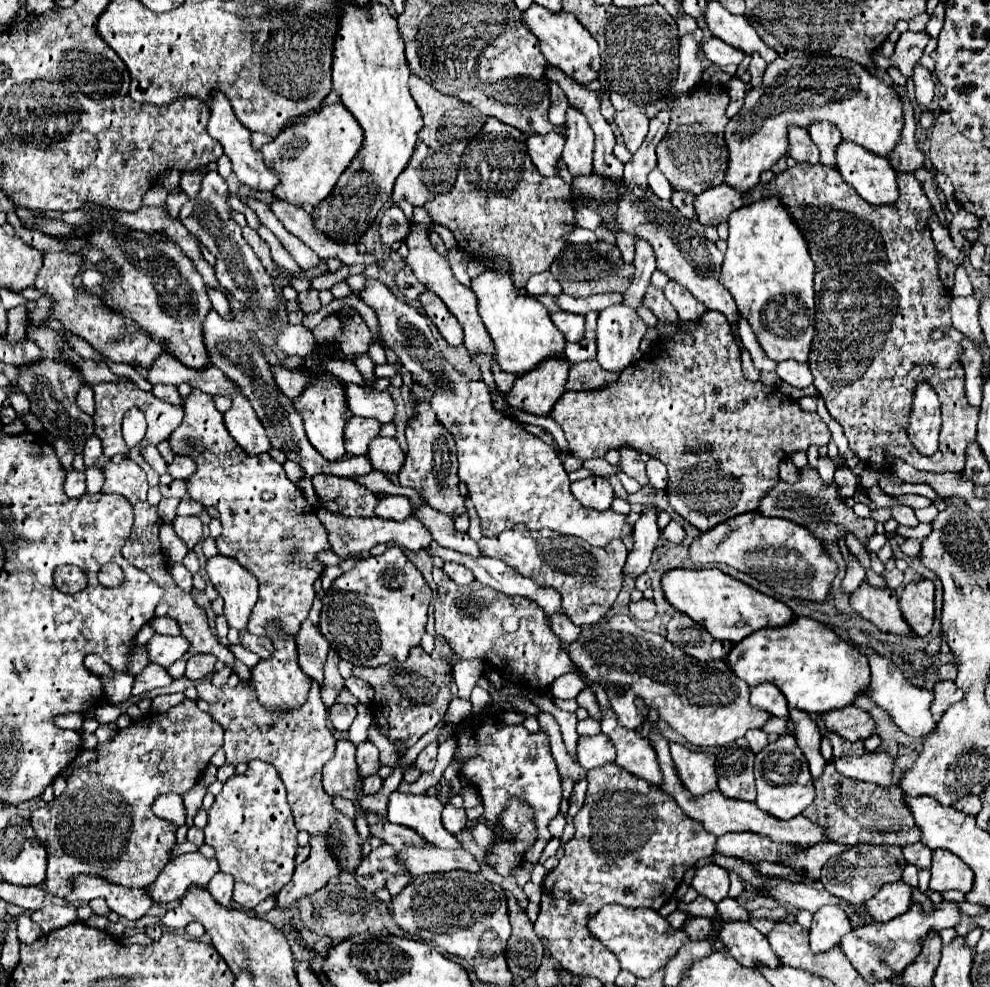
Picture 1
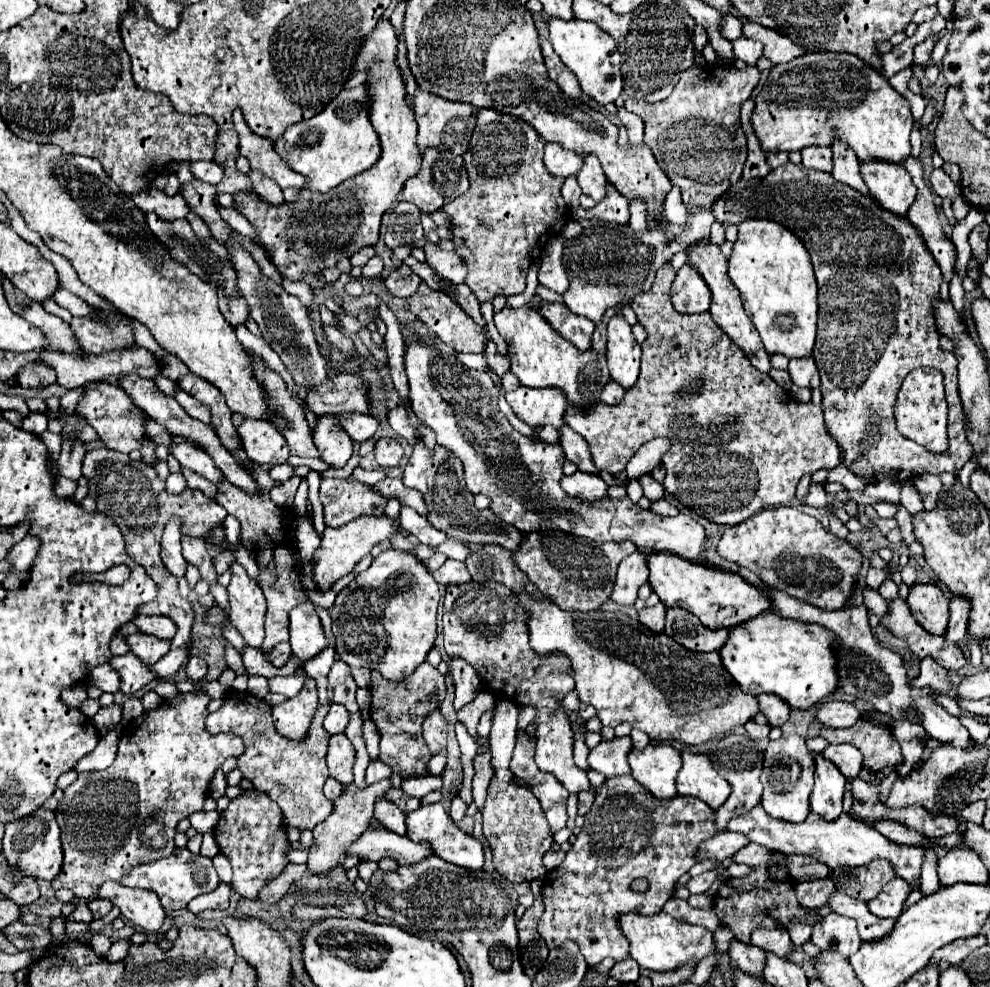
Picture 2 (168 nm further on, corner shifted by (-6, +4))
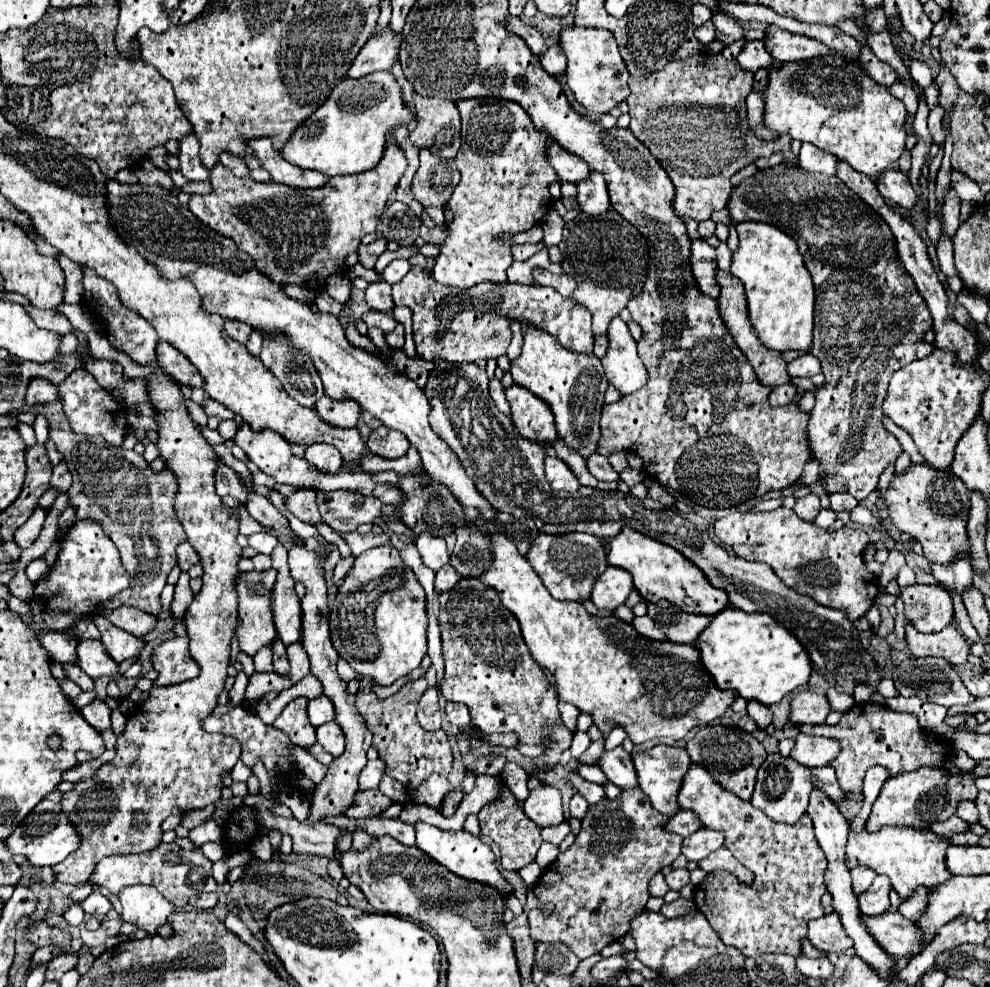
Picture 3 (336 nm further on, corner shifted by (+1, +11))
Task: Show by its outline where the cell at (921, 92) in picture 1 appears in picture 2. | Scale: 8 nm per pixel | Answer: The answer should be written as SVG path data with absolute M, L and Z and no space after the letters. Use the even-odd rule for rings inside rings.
M934 34L934 36L926 38L922 44L916 44L916 48L914 48L914 64L924 66L924 64L930 60L930 54L932 54L934 44L936 44L942 36L944 36L944 34Z

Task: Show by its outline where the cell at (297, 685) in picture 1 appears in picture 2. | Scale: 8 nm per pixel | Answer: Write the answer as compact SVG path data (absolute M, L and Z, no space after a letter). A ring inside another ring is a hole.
M306 678L304 686L306 688L300 692L300 696L290 698L284 704L272 708L276 732L290 740L302 740L306 736L314 712L318 708L318 694L316 694L314 680Z

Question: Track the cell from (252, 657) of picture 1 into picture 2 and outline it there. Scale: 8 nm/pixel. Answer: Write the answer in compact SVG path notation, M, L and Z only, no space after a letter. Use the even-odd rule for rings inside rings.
M249 676L247 692L248 691L252 696L264 699L266 694L269 692L268 679L263 676Z

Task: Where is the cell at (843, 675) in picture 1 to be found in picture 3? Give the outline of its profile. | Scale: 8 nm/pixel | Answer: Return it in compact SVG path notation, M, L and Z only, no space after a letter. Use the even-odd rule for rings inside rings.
M727 607L711 619L711 625L699 635L695 647L701 651L703 665L713 675L719 689L733 689L747 701L755 699L763 705L779 703L787 693L807 685L813 663L799 639L767 613L743 613Z

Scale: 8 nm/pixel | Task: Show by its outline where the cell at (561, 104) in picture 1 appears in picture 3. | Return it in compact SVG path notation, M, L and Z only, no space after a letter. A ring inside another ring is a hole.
M557 43L551 45L551 47L543 53L541 65L543 65L543 69L545 69L549 75L553 75L553 77L559 77L559 75L565 73L567 59L565 59L565 53L559 49Z

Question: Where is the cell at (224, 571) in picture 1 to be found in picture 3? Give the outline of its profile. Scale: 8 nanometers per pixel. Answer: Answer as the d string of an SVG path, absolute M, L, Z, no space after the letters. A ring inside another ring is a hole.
M269 569L263 573L249 571L249 573L239 573L235 579L235 589L239 595L239 621L237 621L237 631L235 637L239 641L239 647L247 655L255 655L263 645L271 643L277 637L275 625L273 625L273 615L271 615L271 595L273 595L273 585L277 579L277 571Z

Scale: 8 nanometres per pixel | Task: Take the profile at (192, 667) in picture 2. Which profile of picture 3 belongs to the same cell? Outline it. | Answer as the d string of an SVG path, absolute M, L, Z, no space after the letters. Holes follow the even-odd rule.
M187 637L163 641L153 651L153 667L159 671L157 685L175 685L199 675L199 667L189 653Z

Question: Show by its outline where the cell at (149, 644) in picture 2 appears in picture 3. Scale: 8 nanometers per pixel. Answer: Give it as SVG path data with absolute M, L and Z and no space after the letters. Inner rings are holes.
M93 617L97 629L101 631L101 641L107 649L107 653L111 653L111 657L115 657L115 661L125 661L125 659L131 659L131 657L139 657L145 649L145 641L131 635L131 633L125 633L123 629L115 627L107 617Z

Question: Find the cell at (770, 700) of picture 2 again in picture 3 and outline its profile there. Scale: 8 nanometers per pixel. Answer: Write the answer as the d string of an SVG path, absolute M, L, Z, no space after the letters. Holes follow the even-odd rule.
M749 701L747 713L755 719L755 723L759 725L759 729L765 729L771 723L771 719L773 719L771 709L767 705L759 705L759 701Z

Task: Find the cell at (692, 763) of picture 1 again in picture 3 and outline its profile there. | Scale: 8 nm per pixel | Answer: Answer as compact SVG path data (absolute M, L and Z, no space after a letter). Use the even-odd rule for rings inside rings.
M691 763L683 777L679 807L695 811L705 827L723 831L725 847L753 873L753 883L745 885L731 871L713 871L695 889L695 907L707 917L721 941L737 947L745 957L759 953L787 953L795 957L801 951L799 941L807 937L807 921L825 913L821 897L827 893L823 879L827 857L815 841L811 819L803 815L793 825L775 823L749 801L723 789L699 763Z

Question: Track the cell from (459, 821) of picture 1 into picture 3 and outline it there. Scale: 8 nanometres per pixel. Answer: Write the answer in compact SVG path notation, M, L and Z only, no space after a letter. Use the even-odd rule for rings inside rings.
M449 793L445 799L443 799L443 805L441 805L441 813L443 817L451 817L455 811L457 811L457 803L461 801L461 793Z

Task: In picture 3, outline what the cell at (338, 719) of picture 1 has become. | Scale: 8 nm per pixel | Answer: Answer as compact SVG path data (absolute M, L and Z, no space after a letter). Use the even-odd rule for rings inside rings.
M327 695L311 699L309 705L307 705L307 713L309 713L309 723L313 727L335 721L335 709L333 709L333 703L331 703L331 699Z

